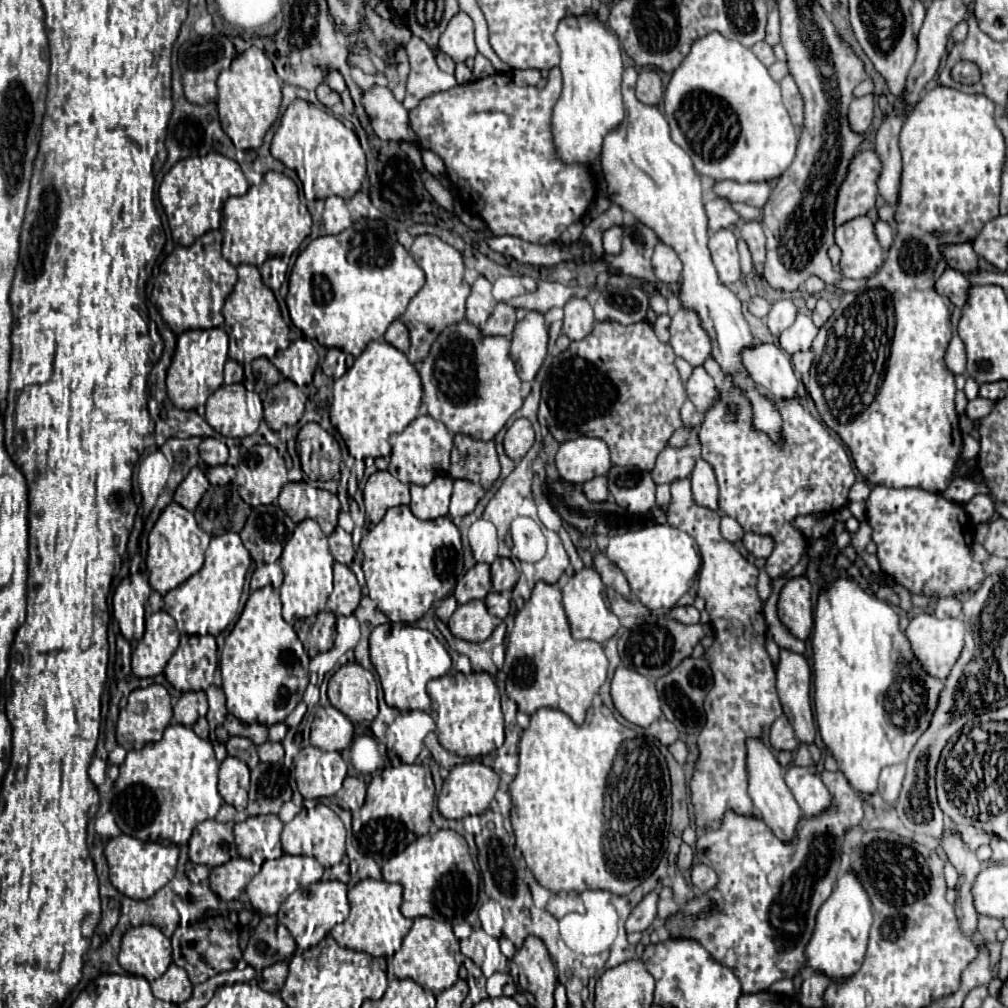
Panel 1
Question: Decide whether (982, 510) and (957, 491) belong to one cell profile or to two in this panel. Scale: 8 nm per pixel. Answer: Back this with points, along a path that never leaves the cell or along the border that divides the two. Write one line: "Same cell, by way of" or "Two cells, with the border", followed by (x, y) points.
Two cells, with the border (963, 506), (965, 505), (965, 503), (968, 503), (975, 495), (983, 494), (992, 496)

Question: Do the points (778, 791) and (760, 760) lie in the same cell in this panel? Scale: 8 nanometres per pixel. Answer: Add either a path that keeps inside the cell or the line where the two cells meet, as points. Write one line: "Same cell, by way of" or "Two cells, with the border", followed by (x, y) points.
Same cell, by way of (772, 776)

